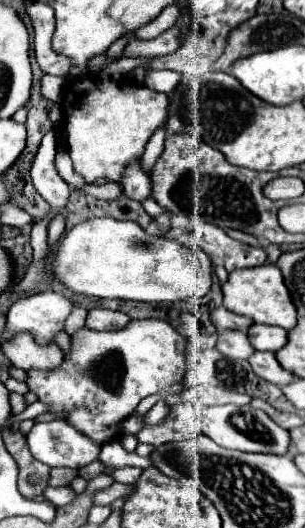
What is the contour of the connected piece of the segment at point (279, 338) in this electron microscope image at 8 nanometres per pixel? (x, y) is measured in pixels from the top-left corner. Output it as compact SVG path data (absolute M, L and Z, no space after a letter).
M254 323L248 329L248 337L250 343L254 345L254 349L258 351L278 351L286 345L288 341L288 331L282 327L272 327L272 325L258 325Z

